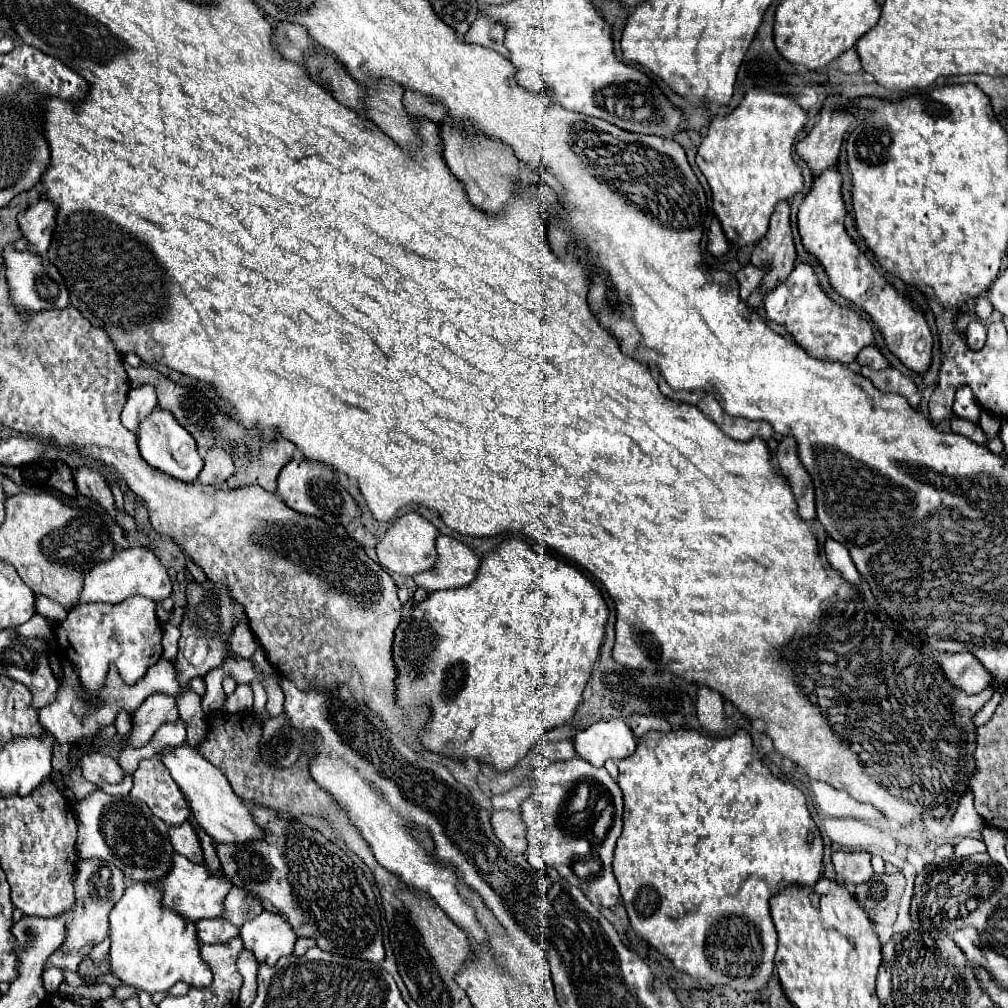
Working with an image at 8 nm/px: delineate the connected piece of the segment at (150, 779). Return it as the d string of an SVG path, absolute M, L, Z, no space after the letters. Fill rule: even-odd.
M158 755L140 761L130 795L146 803L166 825L180 825L192 815L180 787L160 763Z

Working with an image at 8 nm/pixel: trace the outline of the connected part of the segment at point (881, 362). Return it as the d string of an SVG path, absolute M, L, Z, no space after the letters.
M868 345L864 347L858 357L856 357L856 363L858 365L872 365L872 369L886 369L888 367L888 361L884 359L884 355L874 347L874 345Z

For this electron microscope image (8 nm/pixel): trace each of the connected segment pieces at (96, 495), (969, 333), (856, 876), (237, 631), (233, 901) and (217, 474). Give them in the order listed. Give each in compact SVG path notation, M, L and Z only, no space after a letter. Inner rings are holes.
M80 467L74 473L74 483L84 497L96 501L104 511L108 511L112 515L112 519L116 519L118 513L114 507L114 495L98 471L88 469L88 467Z
M972 321L966 329L966 341L970 349L982 349L986 343L986 327L978 321Z
M836 851L832 853L832 863L838 875L842 875L848 883L860 885L870 879L872 865L870 865L870 855L868 853L842 853Z
M240 619L238 625L234 627L230 639L228 639L228 649L236 659L250 659L250 655L256 649L256 637L248 627L246 619Z
M232 887L224 899L222 919L234 923L236 927L242 927L246 921L254 919L260 911L264 909L256 897L244 893L240 887Z
M224 447L214 449L204 461L204 469L200 473L200 483L204 485L218 485L224 483L234 473L234 459L226 453Z

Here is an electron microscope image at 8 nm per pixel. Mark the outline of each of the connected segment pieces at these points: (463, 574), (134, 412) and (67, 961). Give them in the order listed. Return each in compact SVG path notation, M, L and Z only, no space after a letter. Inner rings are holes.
M440 535L436 539L438 549L438 563L434 569L414 575L418 587L434 593L440 589L464 587L476 579L480 557L464 543L456 541L454 537Z
M150 385L144 387L134 387L128 393L128 403L122 411L122 425L126 429L130 429L132 433L138 433L138 427L142 423L142 419L146 419L146 415L150 415L150 411L154 411L156 407L156 391Z
M86 949L86 953L84 953L84 955L80 953L80 955L64 956L60 951L57 950L47 960L44 970L55 966L59 969L69 969L70 971L74 971L74 973L76 973L76 971L78 971L78 965L80 965L80 961L82 961L82 959L84 959L88 953L90 953L90 949Z

